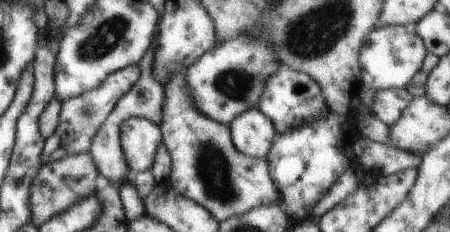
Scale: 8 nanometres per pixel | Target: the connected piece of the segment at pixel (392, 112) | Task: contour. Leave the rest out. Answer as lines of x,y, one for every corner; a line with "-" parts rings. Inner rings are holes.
407,89
379,91
372,102
372,114
390,127
397,122
412,98
412,94

